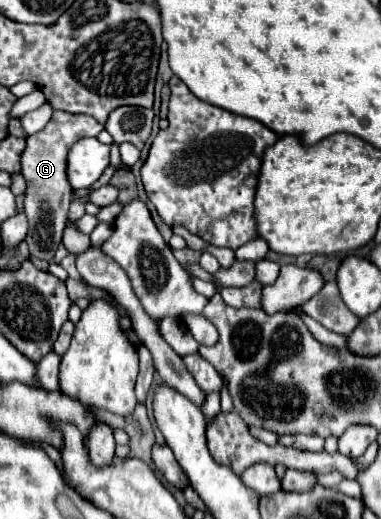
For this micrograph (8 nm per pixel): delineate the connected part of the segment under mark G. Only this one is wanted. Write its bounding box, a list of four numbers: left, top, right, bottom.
[21,110,103,260]

